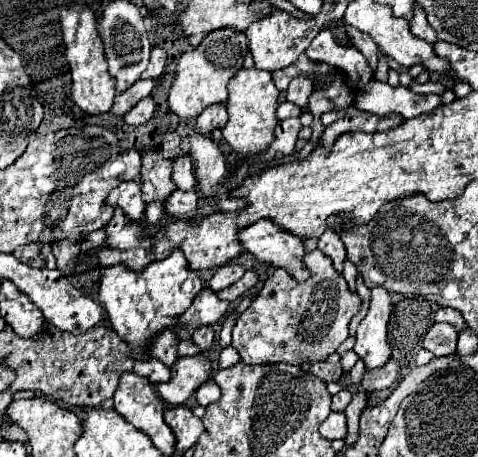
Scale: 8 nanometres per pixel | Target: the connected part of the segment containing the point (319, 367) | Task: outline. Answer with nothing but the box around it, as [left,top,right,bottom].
[302,354,342,382]

